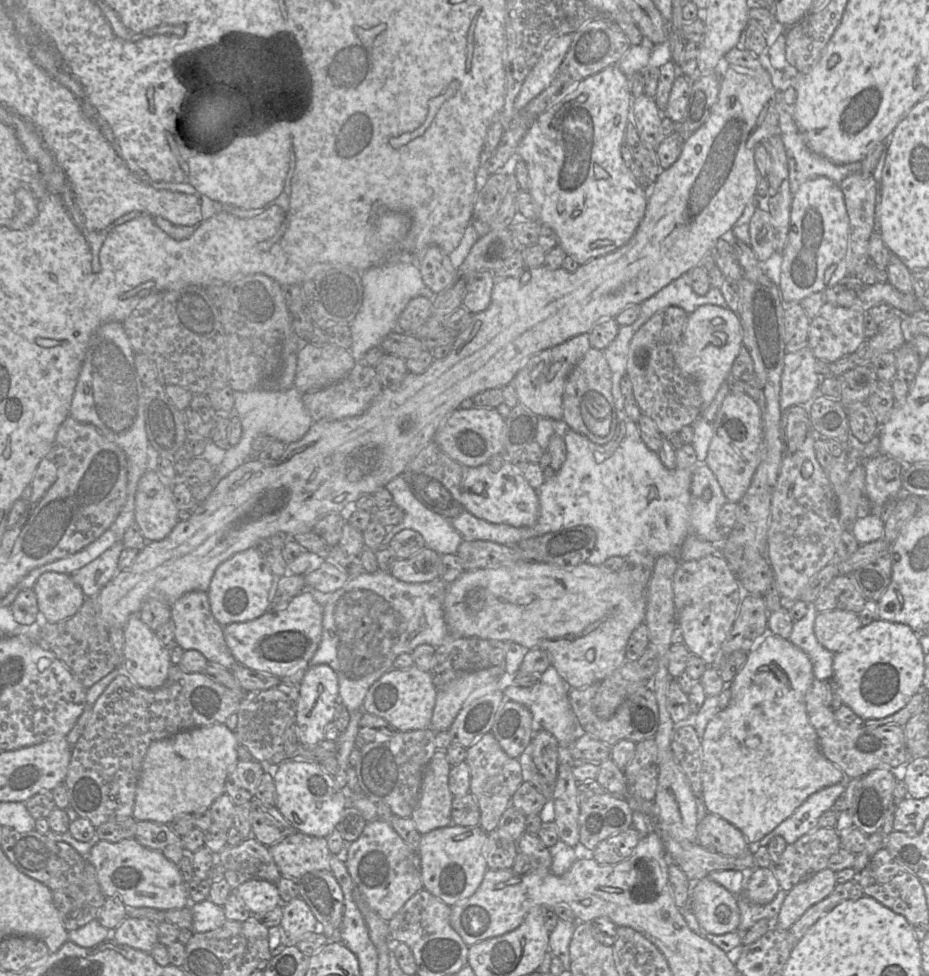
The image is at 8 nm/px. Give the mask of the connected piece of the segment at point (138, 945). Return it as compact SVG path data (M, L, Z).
M127 916L111 932L110 939L132 949L149 953L158 943L158 924L145 918Z

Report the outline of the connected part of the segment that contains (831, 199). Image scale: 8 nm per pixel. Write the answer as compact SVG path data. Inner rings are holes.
M822 176L804 182L792 196L789 232L782 251L779 288L785 303L800 303L807 296L824 292L848 276L846 266L848 236L849 217L839 184Z

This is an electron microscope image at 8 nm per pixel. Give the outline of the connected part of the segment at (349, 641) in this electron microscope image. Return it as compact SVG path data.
M378 569L378 571L374 573L367 573L364 571L354 579L348 580L340 589L331 593L323 593L314 588L305 587L304 590L310 592L313 595L314 599L321 605L323 609L322 638L318 646L318 649L316 650L314 656L311 658L309 662L309 667L313 667L319 664L327 664L335 671L338 677L339 701L345 705L345 707L348 709L350 713L350 722L346 730L340 733L336 740L337 743L336 759L337 759L338 767L340 769L347 770L348 767L351 767L349 764L349 755L355 747L355 739L359 733L359 721L362 717L362 714L364 713L362 710L362 705L370 686L375 681L377 681L384 673L386 673L387 671L393 668L393 663L400 654L402 653L411 654L413 650L421 644L429 644L436 649L439 646L441 646L443 643L445 643L447 640L460 638L460 637L452 637L450 635L444 618L443 602L447 591L447 585L448 583L446 583L441 578L424 583L406 583L393 577L390 574L390 572L386 572Z

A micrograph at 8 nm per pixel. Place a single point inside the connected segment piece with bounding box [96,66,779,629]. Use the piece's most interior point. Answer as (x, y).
(697, 200)

